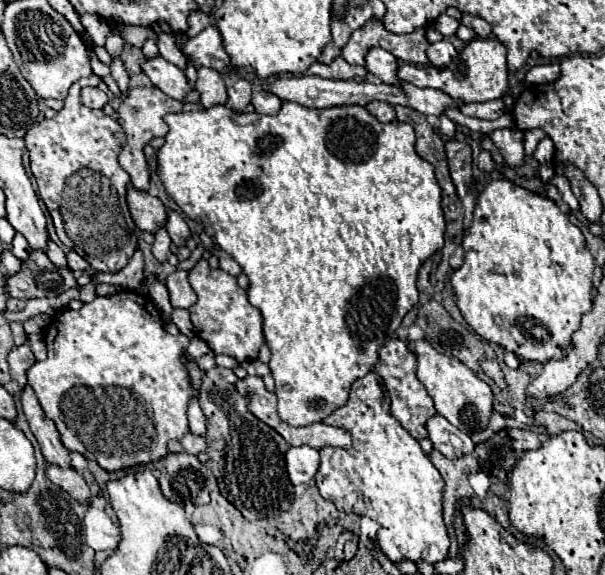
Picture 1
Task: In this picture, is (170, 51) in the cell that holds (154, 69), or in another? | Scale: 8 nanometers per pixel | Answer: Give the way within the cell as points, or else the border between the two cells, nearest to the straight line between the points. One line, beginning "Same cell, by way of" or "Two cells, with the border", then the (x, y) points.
Two cells, with the border (159, 55), (162, 56), (162, 58), (168, 60), (168, 62), (175, 64), (178, 68), (180, 68), (180, 70), (184, 71)

